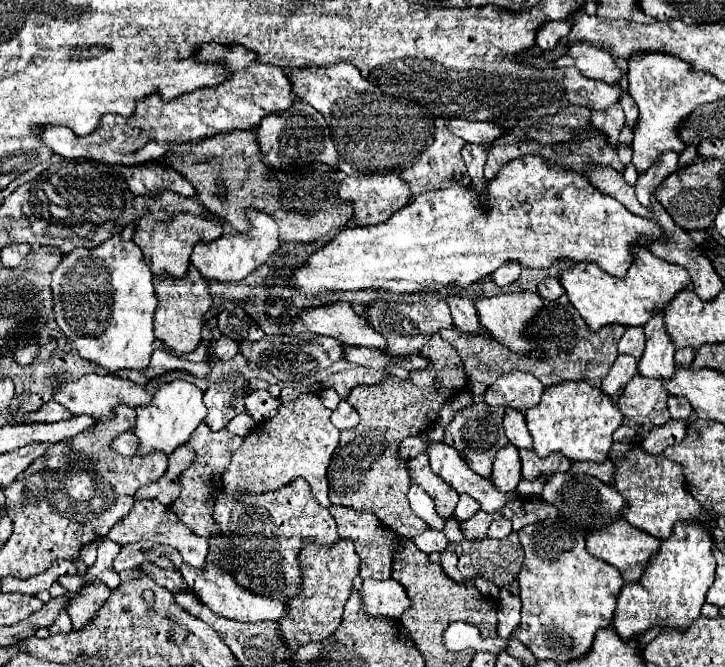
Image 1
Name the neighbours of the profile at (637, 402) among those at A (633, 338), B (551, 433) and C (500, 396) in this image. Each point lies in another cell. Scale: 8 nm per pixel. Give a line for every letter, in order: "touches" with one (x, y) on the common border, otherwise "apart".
A: apart
B: touches (621, 415)
C: apart

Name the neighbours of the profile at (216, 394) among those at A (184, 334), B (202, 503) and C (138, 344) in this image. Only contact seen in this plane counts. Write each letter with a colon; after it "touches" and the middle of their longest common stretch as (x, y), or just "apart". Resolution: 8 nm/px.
A: apart
B: touches (211, 429)
C: apart

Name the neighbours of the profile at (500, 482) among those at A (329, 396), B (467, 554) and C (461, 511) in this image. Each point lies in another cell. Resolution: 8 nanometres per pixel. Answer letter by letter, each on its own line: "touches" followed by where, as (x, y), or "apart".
A: apart
B: apart
C: apart

